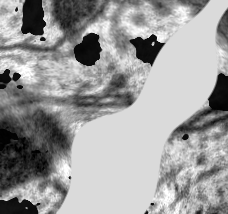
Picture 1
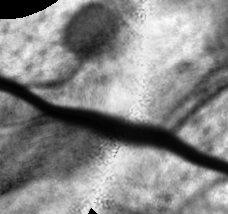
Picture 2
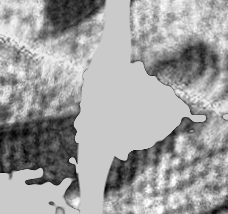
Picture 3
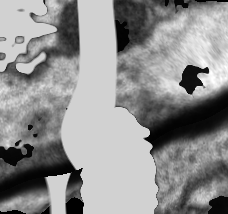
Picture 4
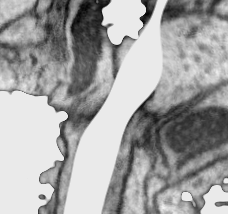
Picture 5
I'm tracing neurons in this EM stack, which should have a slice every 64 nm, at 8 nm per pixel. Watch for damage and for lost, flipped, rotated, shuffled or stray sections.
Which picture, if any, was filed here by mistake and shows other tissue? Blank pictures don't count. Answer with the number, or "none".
5

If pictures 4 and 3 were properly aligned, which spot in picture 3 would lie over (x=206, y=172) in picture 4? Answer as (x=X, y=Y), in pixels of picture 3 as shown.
(x=210, y=206)

